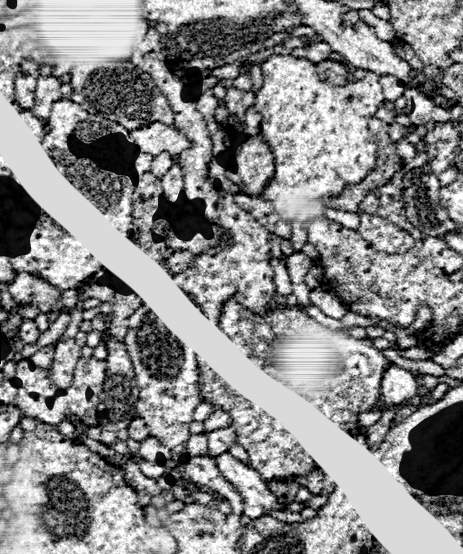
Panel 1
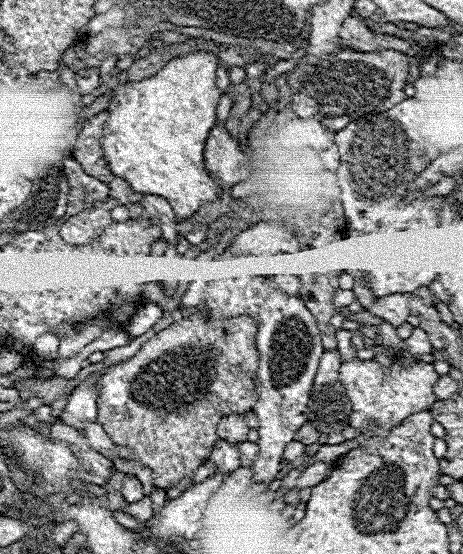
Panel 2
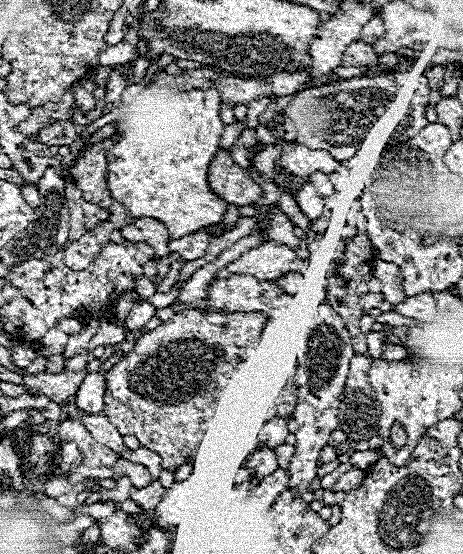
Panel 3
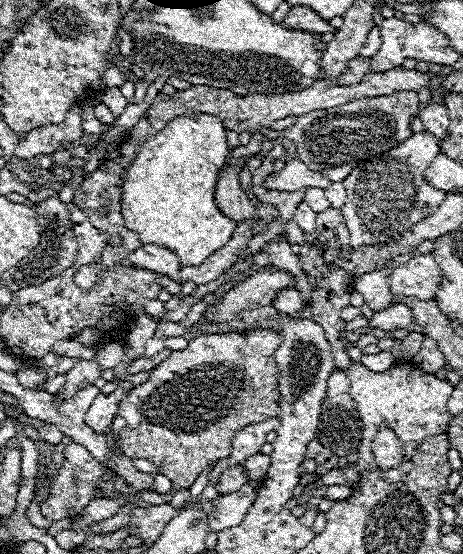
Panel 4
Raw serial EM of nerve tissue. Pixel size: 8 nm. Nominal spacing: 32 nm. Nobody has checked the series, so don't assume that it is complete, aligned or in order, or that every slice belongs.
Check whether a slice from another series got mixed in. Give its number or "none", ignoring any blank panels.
none

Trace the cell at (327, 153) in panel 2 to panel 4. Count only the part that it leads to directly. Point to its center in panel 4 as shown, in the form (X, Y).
(337, 194)

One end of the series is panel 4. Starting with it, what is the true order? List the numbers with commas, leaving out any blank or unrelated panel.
4, 3, 2, 1

